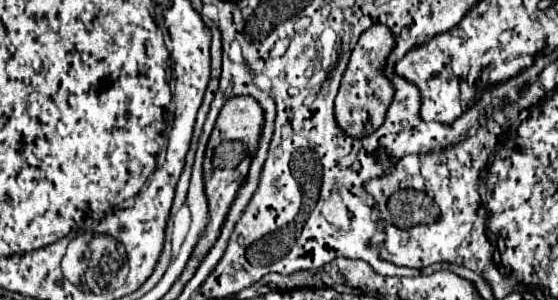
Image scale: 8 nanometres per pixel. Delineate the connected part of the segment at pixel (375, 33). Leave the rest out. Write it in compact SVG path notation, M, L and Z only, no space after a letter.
M375 24L361 34L359 42L353 48L353 54L349 58L347 70L341 80L339 94L335 98L337 122L349 136L365 138L367 134L375 132L385 120L385 112L393 100L395 86L383 76L383 68L393 46L395 46L395 36L391 34L391 30L383 24Z

